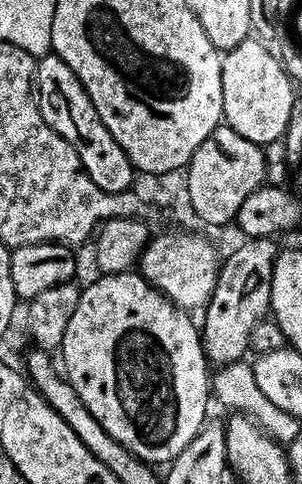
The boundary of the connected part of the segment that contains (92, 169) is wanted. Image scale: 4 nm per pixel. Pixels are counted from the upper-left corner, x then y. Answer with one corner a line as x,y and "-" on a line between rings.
55,53
43,56
36,64
34,91
46,125
50,125
54,133
66,137
70,145
74,145
74,153
78,153
90,181
94,181
98,189
110,193
129,190
134,183
132,162
126,157
122,145
114,141
110,129
102,125
102,117
98,117
86,89
80,84
70,65
66,65
66,61
59,59

